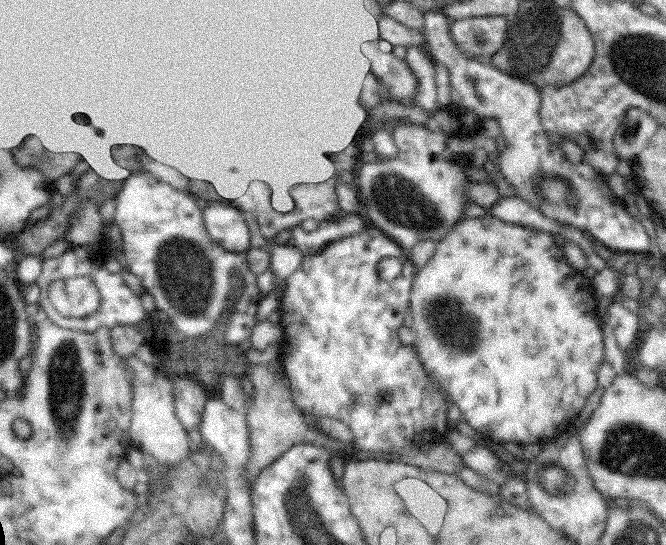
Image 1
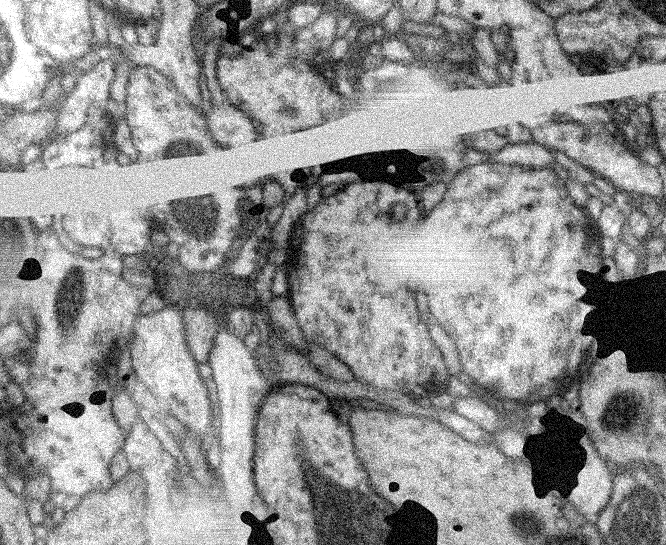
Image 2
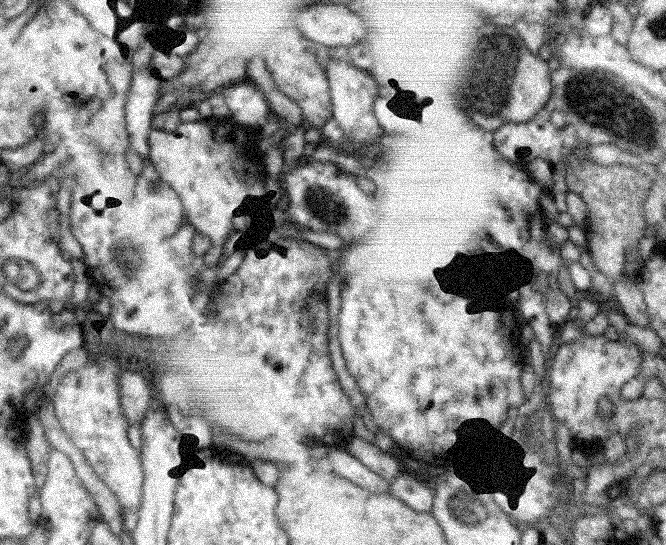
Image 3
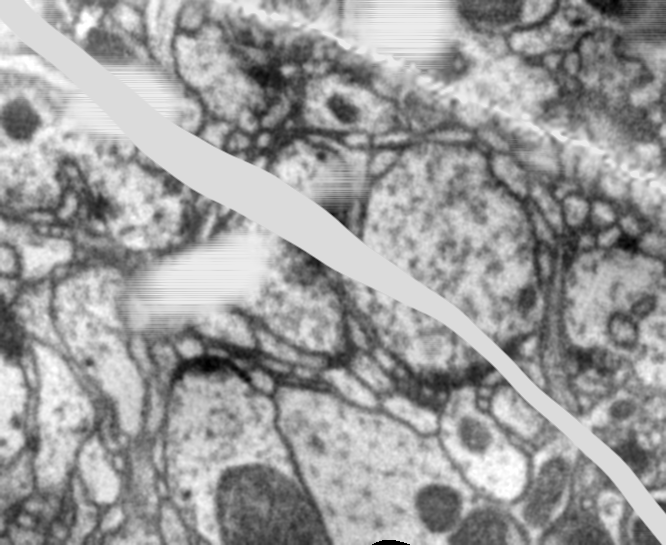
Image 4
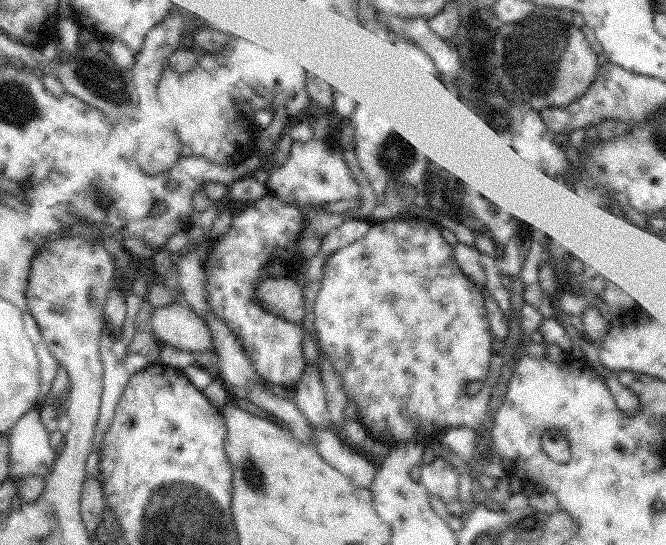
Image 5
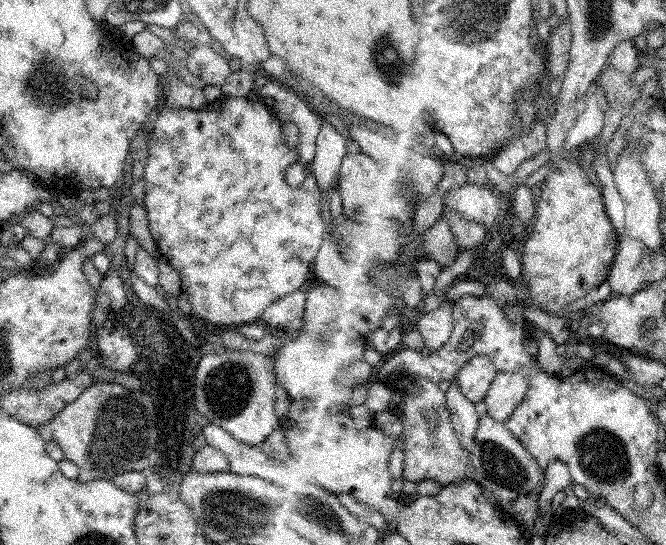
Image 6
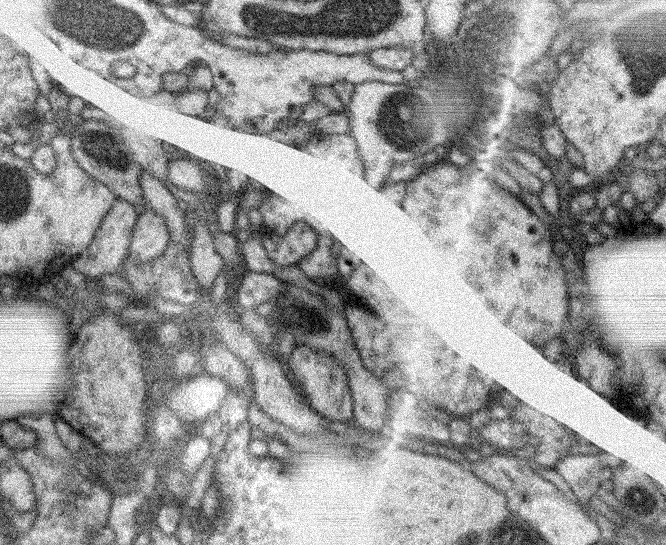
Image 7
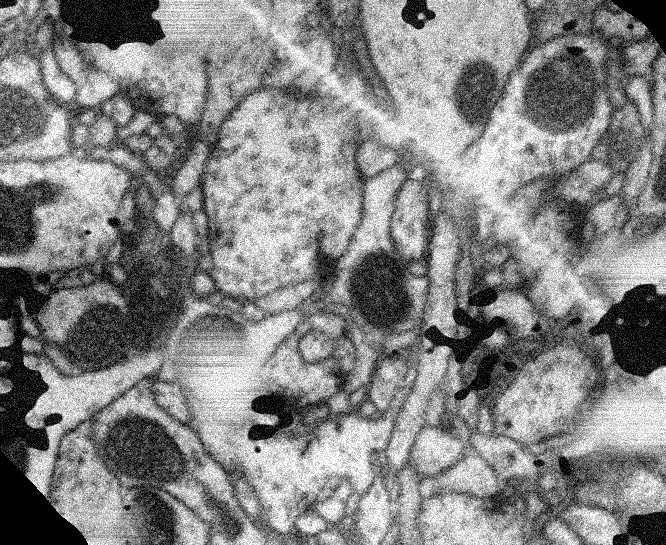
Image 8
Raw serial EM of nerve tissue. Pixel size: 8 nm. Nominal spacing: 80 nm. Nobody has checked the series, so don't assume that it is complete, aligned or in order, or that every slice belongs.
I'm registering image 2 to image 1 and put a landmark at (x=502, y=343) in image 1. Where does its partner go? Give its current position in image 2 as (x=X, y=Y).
(x=507, y=290)

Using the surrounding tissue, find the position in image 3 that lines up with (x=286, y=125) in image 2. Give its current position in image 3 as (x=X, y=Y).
(x=217, y=209)

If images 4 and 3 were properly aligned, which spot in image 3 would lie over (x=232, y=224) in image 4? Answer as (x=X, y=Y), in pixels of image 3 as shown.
(x=236, y=291)

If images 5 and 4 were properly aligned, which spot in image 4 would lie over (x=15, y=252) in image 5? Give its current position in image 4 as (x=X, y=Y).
(x=40, y=287)

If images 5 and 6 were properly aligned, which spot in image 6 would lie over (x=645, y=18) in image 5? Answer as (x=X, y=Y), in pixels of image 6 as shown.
(x=1, y=475)

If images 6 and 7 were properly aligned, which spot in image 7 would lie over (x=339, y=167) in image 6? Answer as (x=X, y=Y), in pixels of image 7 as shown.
(x=352, y=397)

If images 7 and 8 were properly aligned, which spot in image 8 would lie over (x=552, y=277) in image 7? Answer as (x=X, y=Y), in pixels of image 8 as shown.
(x=233, y=123)

